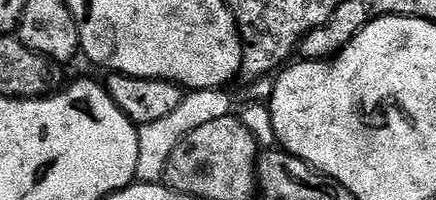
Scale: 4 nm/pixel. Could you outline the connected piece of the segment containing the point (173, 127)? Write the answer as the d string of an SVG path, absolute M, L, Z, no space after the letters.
M224 89L198 90L185 94L178 109L167 117L161 117L158 121L141 123L138 127L138 169L136 170L135 182L160 183L166 173L166 161L170 161L170 153L180 144L181 139L198 129L199 125L207 121L217 120L231 114L233 98L229 97Z

